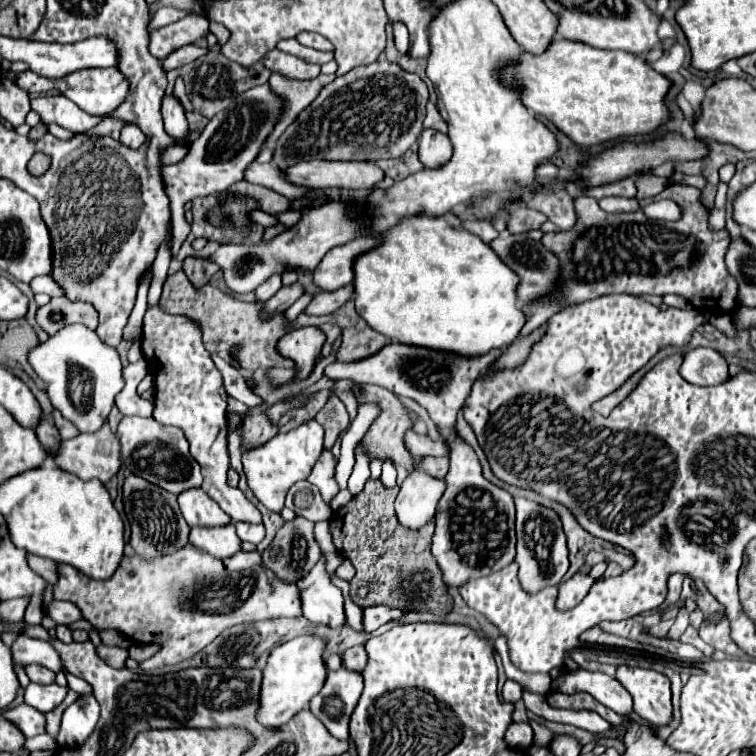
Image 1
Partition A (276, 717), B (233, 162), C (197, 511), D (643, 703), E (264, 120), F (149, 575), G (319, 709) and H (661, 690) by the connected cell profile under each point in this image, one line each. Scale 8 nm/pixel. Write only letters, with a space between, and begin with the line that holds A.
A
B E
C
D H
F
G

